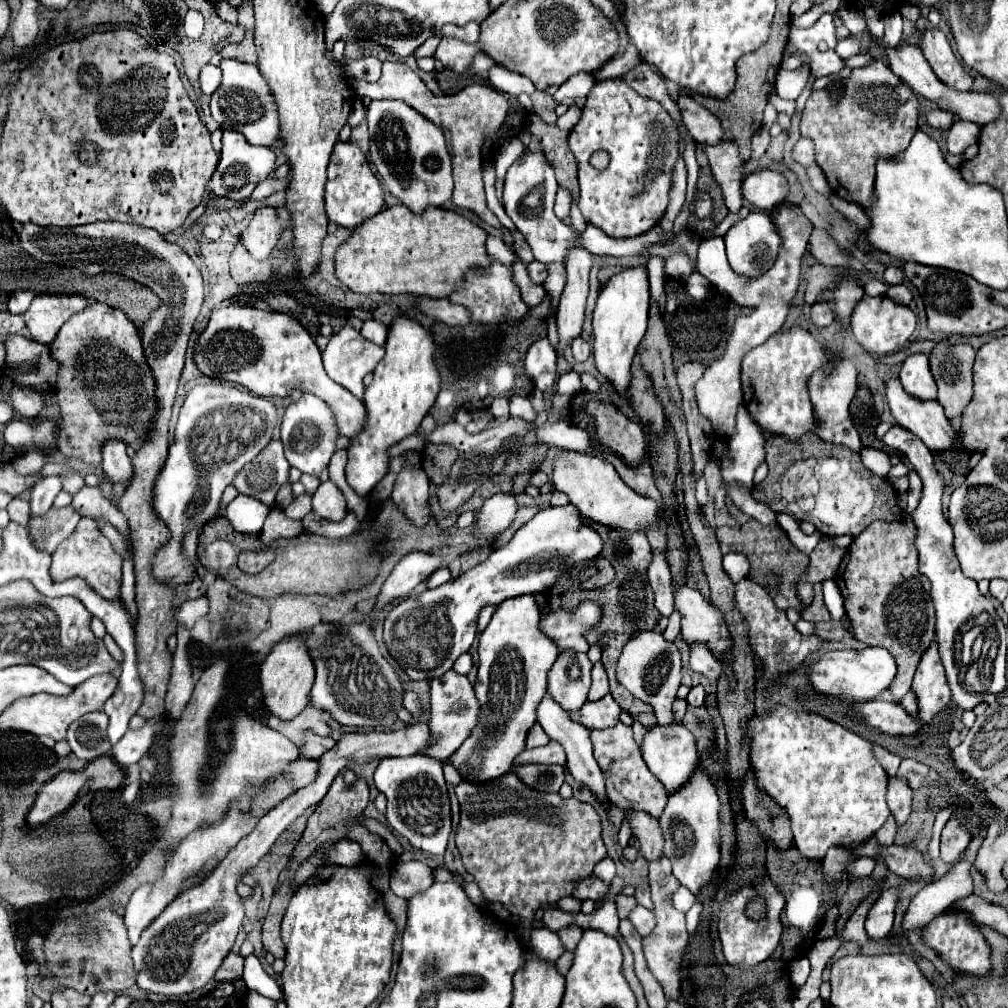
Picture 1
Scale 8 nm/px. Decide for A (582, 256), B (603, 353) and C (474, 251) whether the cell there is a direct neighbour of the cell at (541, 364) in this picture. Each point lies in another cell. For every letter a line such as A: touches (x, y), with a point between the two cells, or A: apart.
A: touches (557, 353)
B: apart
C: apart

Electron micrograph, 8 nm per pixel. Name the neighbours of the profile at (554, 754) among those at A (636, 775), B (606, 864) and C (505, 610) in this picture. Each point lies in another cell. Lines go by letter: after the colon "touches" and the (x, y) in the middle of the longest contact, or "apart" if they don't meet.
A: apart
B: apart
C: touches (518, 756)

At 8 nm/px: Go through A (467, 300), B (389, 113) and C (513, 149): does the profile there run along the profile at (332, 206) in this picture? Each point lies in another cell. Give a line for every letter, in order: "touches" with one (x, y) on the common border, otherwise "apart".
A: apart
B: touches (381, 181)
C: apart

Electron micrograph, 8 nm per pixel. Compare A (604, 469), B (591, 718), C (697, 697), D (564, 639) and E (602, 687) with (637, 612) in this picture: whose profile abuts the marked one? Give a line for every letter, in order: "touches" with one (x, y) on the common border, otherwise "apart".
A: touches (617, 528)
B: touches (615, 700)
C: apart
D: touches (578, 604)
E: touches (607, 675)

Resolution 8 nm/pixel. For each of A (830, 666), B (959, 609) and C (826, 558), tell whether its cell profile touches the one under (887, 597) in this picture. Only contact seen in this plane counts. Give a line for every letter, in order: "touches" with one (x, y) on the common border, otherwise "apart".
A: touches (894, 659)
B: touches (925, 576)
C: touches (839, 563)

